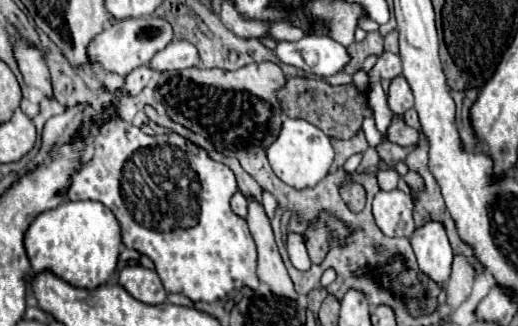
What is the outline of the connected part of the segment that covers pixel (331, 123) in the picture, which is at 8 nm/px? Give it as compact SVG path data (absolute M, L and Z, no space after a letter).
M293 77L289 79L277 93L279 103L283 105L283 113L289 117L301 117L309 123L317 125L325 135L333 139L349 139L359 129L363 119L371 113L367 107L367 99L357 93L357 89L351 87L333 87L321 79L305 79L305 77Z

